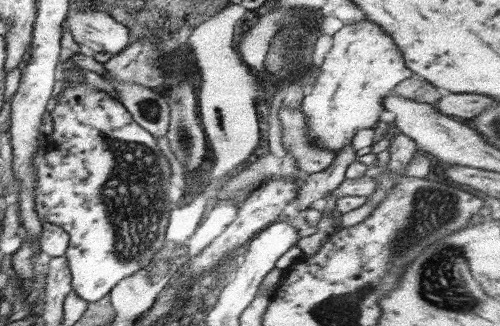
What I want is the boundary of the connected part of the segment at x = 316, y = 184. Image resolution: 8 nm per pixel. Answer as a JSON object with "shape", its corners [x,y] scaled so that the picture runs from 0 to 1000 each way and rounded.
{"shape":[[[702,442],[686,448],[686,457],[670,466],[666,494],[640,528],[618,534],[598,567],[594,598],[596,613],[592,644],[604,650],[612,635],[622,635],[638,623],[654,589],[672,577],[680,555],[688,549],[688,521],[700,497],[712,488],[710,460]]]}

